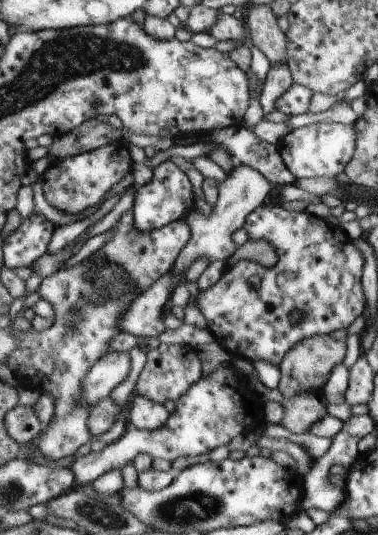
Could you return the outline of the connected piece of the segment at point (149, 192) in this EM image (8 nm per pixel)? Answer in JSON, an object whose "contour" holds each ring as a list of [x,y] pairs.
{"contour":[[[169,159],[164,160],[153,168],[149,183],[136,187],[132,209],[137,227],[143,231],[161,231],[170,223],[186,218],[194,209],[194,186],[190,176]]]}

